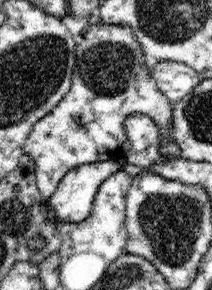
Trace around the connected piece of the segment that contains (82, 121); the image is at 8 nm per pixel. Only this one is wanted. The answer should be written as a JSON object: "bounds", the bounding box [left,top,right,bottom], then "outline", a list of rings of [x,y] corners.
{"bounds":[24,23,180,199],"outline":[[[91,23],[83,32],[83,40],[76,44],[76,69],[72,77],[71,87],[65,97],[43,119],[40,119],[27,137],[24,154],[31,157],[34,163],[36,187],[41,197],[50,199],[55,193],[59,182],[65,175],[79,165],[111,161],[119,162],[130,153],[132,142],[125,132],[125,120],[131,114],[145,114],[151,117],[158,127],[159,147],[161,156],[178,157],[180,148],[178,143],[172,142],[171,117],[173,104],[157,87],[156,81],[143,64],[144,56],[140,43],[135,39],[129,26],[119,26],[103,23]]]}

